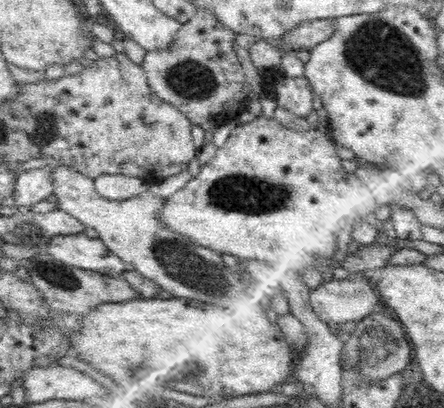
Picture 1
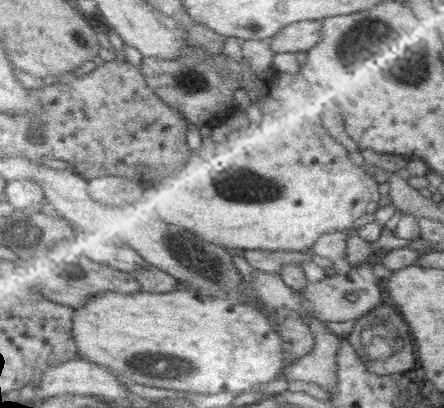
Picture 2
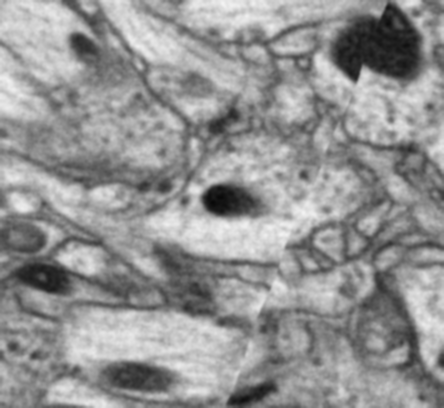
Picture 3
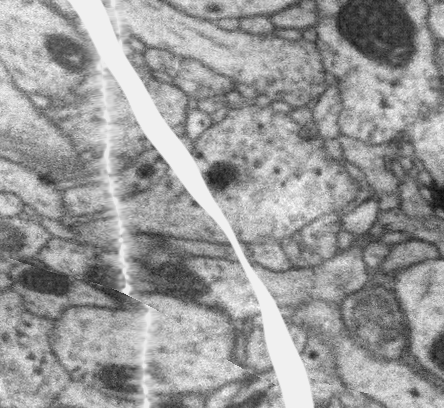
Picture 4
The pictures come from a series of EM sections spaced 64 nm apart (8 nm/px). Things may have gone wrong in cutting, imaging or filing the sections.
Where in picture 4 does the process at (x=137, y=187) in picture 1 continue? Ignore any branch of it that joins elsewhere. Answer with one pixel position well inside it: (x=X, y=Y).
(x=84, y=200)

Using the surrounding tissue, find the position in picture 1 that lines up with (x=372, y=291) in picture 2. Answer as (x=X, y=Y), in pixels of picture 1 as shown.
(x=369, y=292)

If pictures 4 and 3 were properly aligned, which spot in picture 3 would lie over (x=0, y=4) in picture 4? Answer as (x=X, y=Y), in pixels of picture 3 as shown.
(x=22, y=2)

